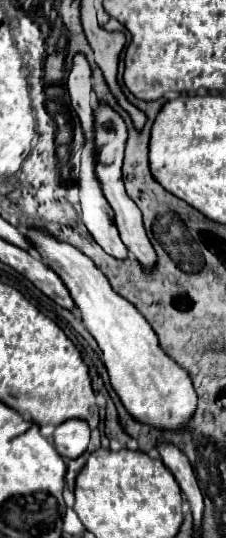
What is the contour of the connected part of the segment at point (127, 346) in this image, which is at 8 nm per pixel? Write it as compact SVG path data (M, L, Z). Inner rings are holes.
M33 230L33 246L39 250L43 262L53 268L65 286L69 288L75 306L87 326L87 330L97 340L103 350L103 362L109 372L109 380L125 410L143 424L149 424L159 430L181 432L193 420L197 410L197 392L193 388L191 376L161 350L155 330L149 326L145 316L119 296L105 274L77 248L71 244L55 240L51 234ZM139 386L145 390L139 392Z

